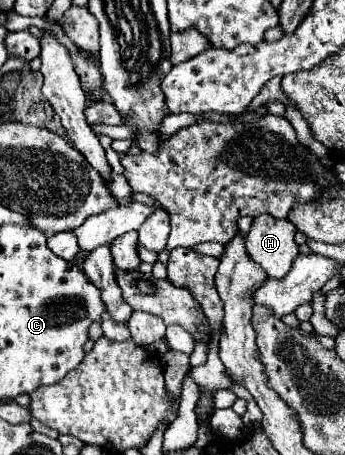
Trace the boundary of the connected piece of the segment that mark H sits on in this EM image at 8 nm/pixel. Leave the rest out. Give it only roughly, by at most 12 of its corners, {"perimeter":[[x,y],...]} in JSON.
{"perimeter":[[260,214],[246,252],[268,278],[282,278],[298,256],[288,220]]}

